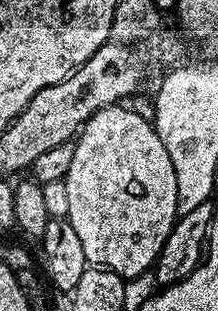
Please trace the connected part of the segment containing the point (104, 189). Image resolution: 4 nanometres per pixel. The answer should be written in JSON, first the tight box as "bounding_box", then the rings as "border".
{"bounding_box":[65,105,179,280],"border":[[[130,105],[105,107],[92,113],[92,117],[73,140],[72,163],[65,175],[68,189],[66,218],[80,236],[87,264],[108,269],[124,280],[140,277],[153,268],[179,216],[176,205],[176,169],[172,169],[172,160],[160,142],[160,137],[156,137],[153,122],[126,106]]]}

